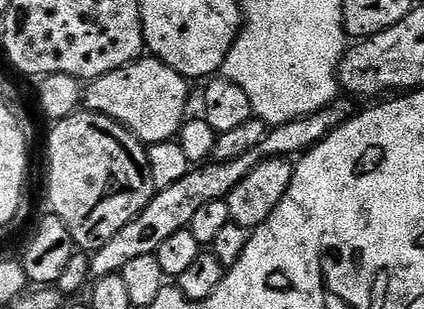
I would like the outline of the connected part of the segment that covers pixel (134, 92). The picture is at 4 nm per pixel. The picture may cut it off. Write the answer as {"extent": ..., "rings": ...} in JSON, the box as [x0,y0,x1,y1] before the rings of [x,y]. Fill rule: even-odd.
{"extent":[82,58,189,145],"rings":[[[141,58],[124,68],[110,70],[83,89],[82,104],[87,111],[101,112],[129,128],[145,145],[171,140],[180,131],[188,108],[189,81],[155,58]]]}

